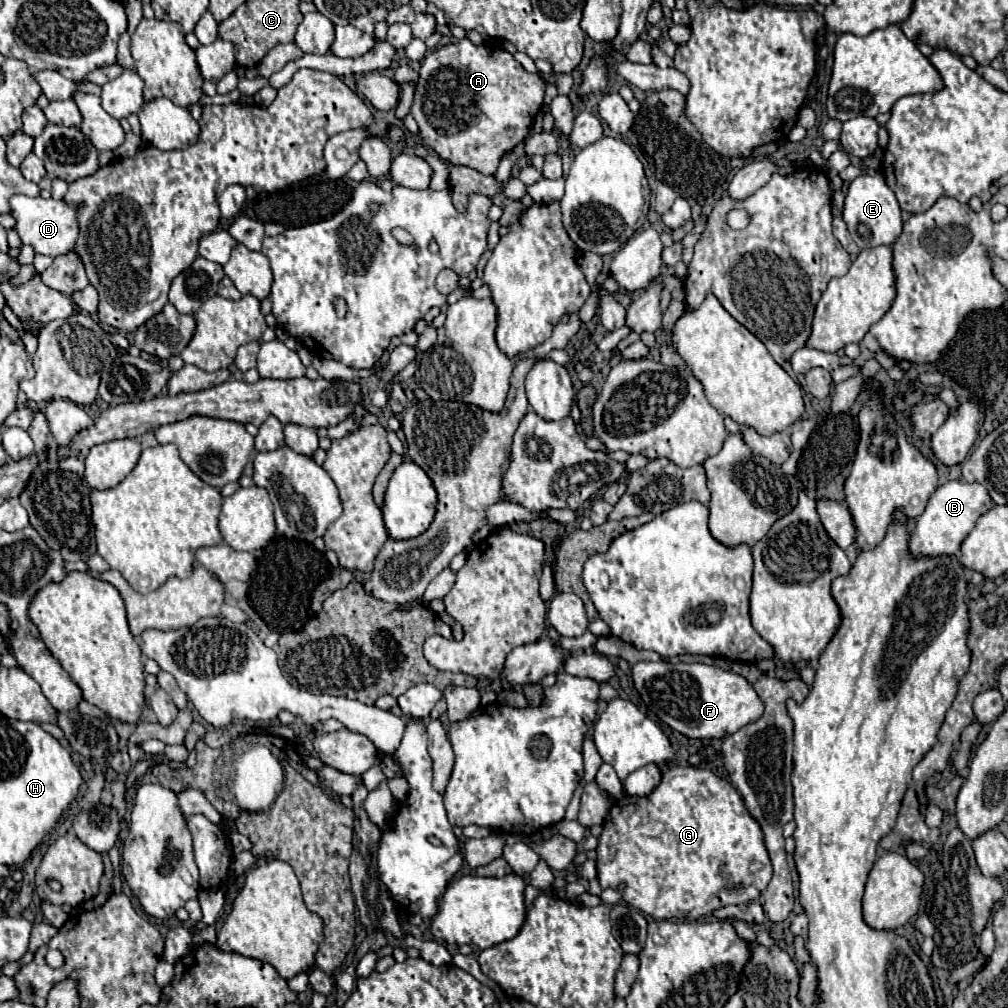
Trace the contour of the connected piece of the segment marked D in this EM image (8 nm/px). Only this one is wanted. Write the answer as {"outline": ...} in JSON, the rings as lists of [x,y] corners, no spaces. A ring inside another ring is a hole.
{"outline":[[[13,195],[11,201],[11,215],[17,221],[15,231],[19,233],[19,239],[23,245],[31,245],[35,253],[41,255],[63,255],[73,249],[75,239],[79,235],[79,225],[75,221],[75,209],[67,207],[63,201],[55,199],[43,199],[43,197],[27,197],[27,195]]]}

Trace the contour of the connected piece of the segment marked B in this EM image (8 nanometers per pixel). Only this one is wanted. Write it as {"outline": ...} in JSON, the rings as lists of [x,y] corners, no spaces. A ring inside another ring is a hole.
{"outline":[[[949,481],[931,495],[927,509],[921,517],[917,517],[915,525],[909,531],[909,553],[913,557],[941,557],[941,555],[957,555],[961,541],[975,527],[975,521],[993,507],[991,497],[985,487],[979,483],[963,483]]]}

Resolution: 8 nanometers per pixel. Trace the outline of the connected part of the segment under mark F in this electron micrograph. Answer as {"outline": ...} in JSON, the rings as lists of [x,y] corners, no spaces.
{"outline":[[[635,663],[631,669],[633,685],[641,701],[659,721],[693,739],[721,739],[757,721],[763,715],[763,703],[755,689],[737,673],[703,663]]]}

